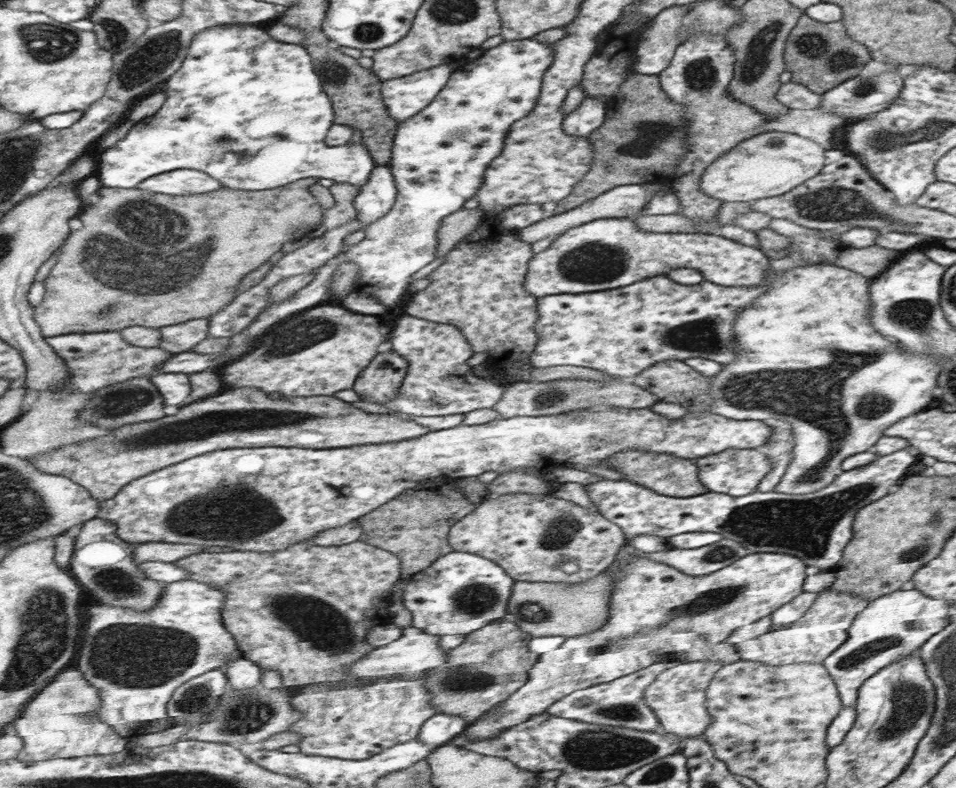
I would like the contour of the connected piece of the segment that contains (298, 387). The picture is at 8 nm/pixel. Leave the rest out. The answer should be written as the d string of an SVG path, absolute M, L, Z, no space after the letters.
M327 304L293 316L273 326L270 332L267 344L261 344L257 354L253 350L225 368L223 378L227 384L255 386L287 396L331 396L341 390L351 390L357 374L375 356L377 346L385 342L385 334L381 334L375 316L351 314L341 306Z

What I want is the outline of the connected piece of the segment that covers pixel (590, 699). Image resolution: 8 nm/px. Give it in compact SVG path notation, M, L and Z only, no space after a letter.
M660 662L637 670L636 673L616 678L600 685L588 686L581 690L574 690L566 694L555 704L549 705L545 713L556 715L559 718L573 719L581 723L595 724L601 727L633 728L633 731L655 731L656 713L644 701L644 690L655 680L660 673L667 668L675 666L675 663Z

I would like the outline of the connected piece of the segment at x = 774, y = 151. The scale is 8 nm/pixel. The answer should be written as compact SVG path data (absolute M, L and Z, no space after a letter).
M767 130L747 142L739 142L727 153L717 157L700 177L700 189L723 204L759 201L760 198L779 196L811 180L831 162L829 152L816 142L797 136Z

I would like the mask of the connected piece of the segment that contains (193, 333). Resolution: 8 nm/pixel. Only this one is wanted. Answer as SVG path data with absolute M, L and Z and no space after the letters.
M196 319L193 322L177 324L177 326L165 326L160 329L162 341L159 347L175 354L187 352L199 342L203 342L210 336L210 320Z

